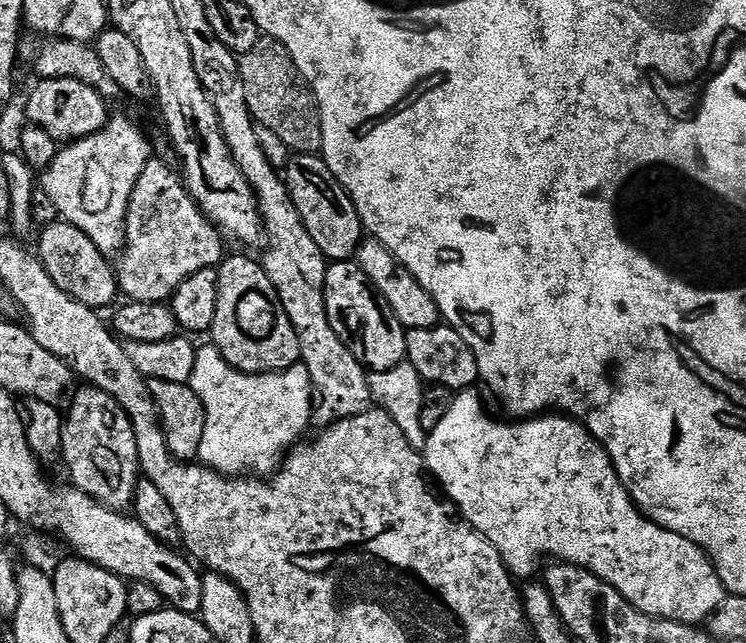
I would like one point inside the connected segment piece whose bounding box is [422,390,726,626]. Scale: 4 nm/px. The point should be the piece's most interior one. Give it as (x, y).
(544, 486)

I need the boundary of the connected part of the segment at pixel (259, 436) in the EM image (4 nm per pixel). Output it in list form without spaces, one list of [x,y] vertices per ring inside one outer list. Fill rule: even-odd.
[[[208,342],[206,346],[197,347],[194,358],[194,374],[191,378],[194,394],[206,410],[206,430],[202,430],[202,446],[199,463],[205,468],[213,468],[224,476],[244,478],[251,474],[256,478],[268,478],[279,469],[289,451],[296,447],[300,436],[314,420],[314,397],[310,370],[303,362],[290,366],[281,372],[266,374],[246,374],[222,358],[216,345]]]

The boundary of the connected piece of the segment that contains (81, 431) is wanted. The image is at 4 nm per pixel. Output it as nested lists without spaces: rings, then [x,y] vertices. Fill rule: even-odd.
[[[91,386],[80,387],[84,388],[78,389],[79,387],[77,387],[75,391],[71,393],[70,401],[72,400],[72,405],[69,406],[68,412],[66,408],[66,415],[64,416],[64,433],[62,434],[62,442],[60,443],[60,447],[62,449],[62,461],[64,460],[65,466],[68,467],[69,474],[72,475],[71,483],[79,492],[84,492],[87,496],[94,498],[99,504],[106,506],[110,510],[114,510],[115,512],[124,512],[125,510],[131,509],[136,484],[142,478],[140,459],[138,458],[138,442],[134,438],[132,423],[130,422],[128,415],[126,415],[122,410],[122,406],[118,406],[118,402],[114,402],[114,398],[110,398],[110,394],[106,394],[100,388],[94,388]]]

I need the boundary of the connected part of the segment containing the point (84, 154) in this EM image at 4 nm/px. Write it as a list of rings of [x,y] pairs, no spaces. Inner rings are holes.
[[[113,115],[102,130],[81,140],[65,143],[57,151],[54,162],[50,162],[50,166],[43,169],[38,184],[46,194],[50,194],[50,202],[58,206],[58,214],[63,223],[78,226],[78,230],[82,230],[82,234],[86,234],[86,238],[90,238],[90,242],[98,246],[100,253],[116,258],[126,247],[126,218],[132,191],[142,170],[146,170],[152,159],[154,152],[147,134],[130,117]]]

